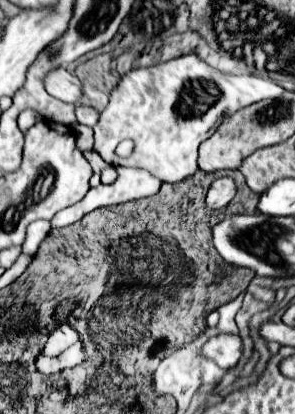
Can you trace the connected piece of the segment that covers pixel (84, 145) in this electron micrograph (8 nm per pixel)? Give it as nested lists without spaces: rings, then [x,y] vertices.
[[[79,125],[79,127],[75,129],[75,135],[77,135],[77,147],[79,147],[83,153],[93,149],[93,129],[91,129],[91,127]]]

